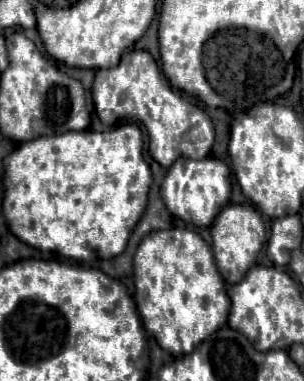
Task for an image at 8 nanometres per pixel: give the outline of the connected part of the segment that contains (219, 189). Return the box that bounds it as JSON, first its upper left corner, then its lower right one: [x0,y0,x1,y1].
[161,158,231,226]

